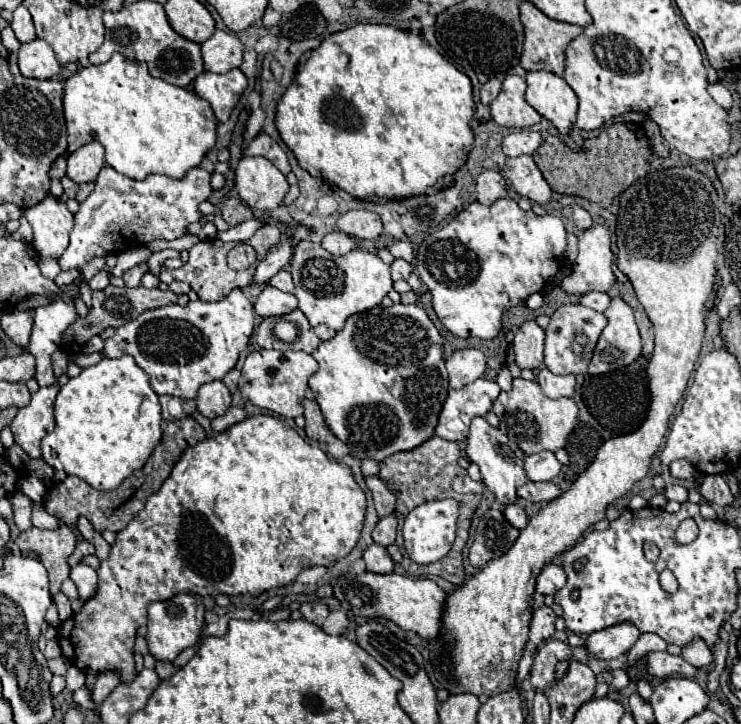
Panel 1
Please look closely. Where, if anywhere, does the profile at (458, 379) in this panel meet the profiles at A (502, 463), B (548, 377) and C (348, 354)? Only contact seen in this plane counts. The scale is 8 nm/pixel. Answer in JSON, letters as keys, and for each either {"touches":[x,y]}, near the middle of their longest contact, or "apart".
{"A":"apart","B":"apart","C":{"touches":[447,374]}}

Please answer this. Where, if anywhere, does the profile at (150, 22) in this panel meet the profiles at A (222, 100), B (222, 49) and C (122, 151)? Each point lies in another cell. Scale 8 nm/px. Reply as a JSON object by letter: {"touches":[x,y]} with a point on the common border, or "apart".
{"A":{"touches":[197,76]},"B":{"touches":[201,58]},"C":{"touches":[139,61]}}

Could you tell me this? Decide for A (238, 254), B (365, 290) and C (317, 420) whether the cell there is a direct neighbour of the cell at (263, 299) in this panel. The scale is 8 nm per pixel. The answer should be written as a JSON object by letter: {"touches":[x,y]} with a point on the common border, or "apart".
{"A":"apart","B":{"touches":[296,299]},"C":"apart"}

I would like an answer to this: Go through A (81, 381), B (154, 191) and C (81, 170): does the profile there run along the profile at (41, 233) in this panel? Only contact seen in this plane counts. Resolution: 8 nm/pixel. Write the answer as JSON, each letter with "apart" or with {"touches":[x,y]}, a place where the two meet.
{"A":"apart","B":{"touches":[68,237]},"C":"apart"}

